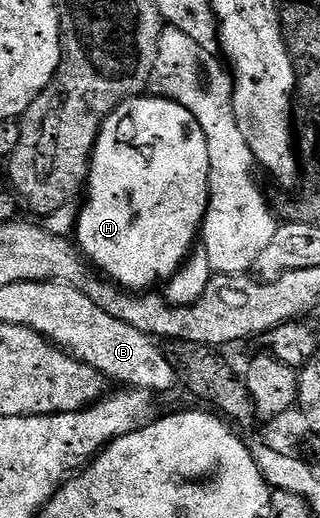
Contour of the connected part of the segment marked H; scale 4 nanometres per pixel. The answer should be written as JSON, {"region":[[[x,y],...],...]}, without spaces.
{"region":[[[142,94],[136,97],[134,104],[129,102],[121,104],[102,124],[101,133],[97,135],[97,145],[93,148],[93,158],[89,161],[87,191],[84,193],[84,196],[86,195],[85,205],[83,203],[80,205],[75,229],[75,243],[81,249],[81,255],[85,257],[86,261],[98,273],[108,277],[114,285],[133,294],[156,289],[153,288],[156,284],[164,285],[181,269],[181,265],[189,259],[189,253],[198,243],[199,233],[205,223],[205,211],[209,209],[209,151],[207,150],[207,138],[203,134],[199,122],[193,117],[191,110],[187,110],[181,104],[176,104],[173,100],[164,98],[148,100],[147,97],[148,95]]]}

